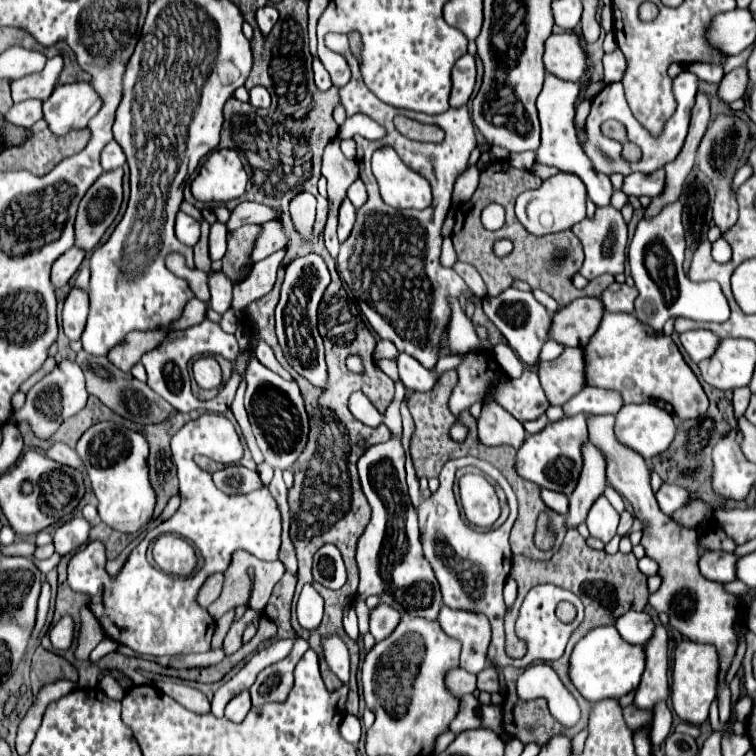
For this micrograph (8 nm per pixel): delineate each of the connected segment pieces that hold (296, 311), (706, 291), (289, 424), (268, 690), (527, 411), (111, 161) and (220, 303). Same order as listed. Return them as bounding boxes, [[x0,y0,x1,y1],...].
[[276,253,330,389],[628,201,730,331],[244,357,310,471],[250,637,310,707],[450,351,550,423],[102,141,126,171],[208,271,232,313]]

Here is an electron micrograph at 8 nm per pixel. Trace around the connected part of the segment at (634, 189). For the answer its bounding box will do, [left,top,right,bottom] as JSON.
[624,169,666,197]

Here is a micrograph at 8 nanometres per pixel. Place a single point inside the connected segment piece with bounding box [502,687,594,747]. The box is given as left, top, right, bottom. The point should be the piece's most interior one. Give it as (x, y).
(530, 721)

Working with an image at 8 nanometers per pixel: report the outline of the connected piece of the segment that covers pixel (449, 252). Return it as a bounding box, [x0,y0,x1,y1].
[440,237,456,267]

